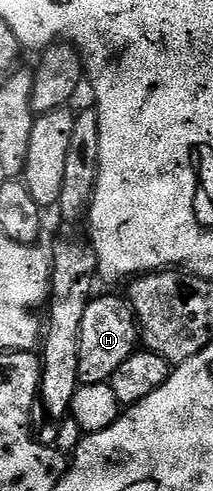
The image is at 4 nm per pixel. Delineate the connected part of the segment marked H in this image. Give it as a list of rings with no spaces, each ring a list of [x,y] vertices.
[[[95,296],[84,311],[84,320],[80,323],[80,367],[78,379],[81,384],[91,385],[101,381],[109,382],[110,376],[139,348],[140,330],[134,309],[125,296]]]

